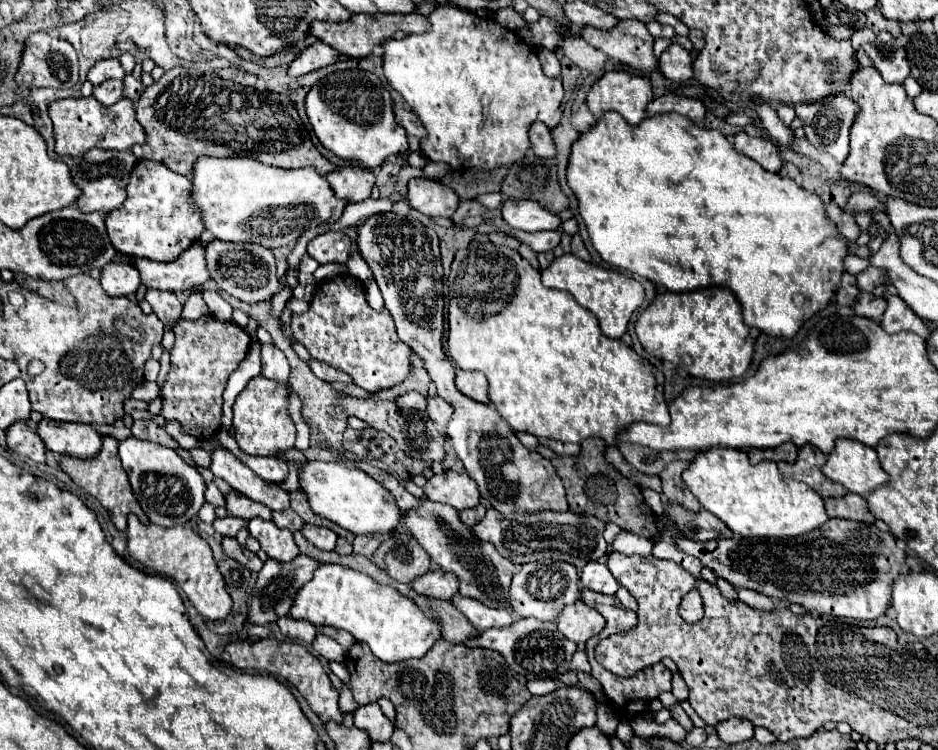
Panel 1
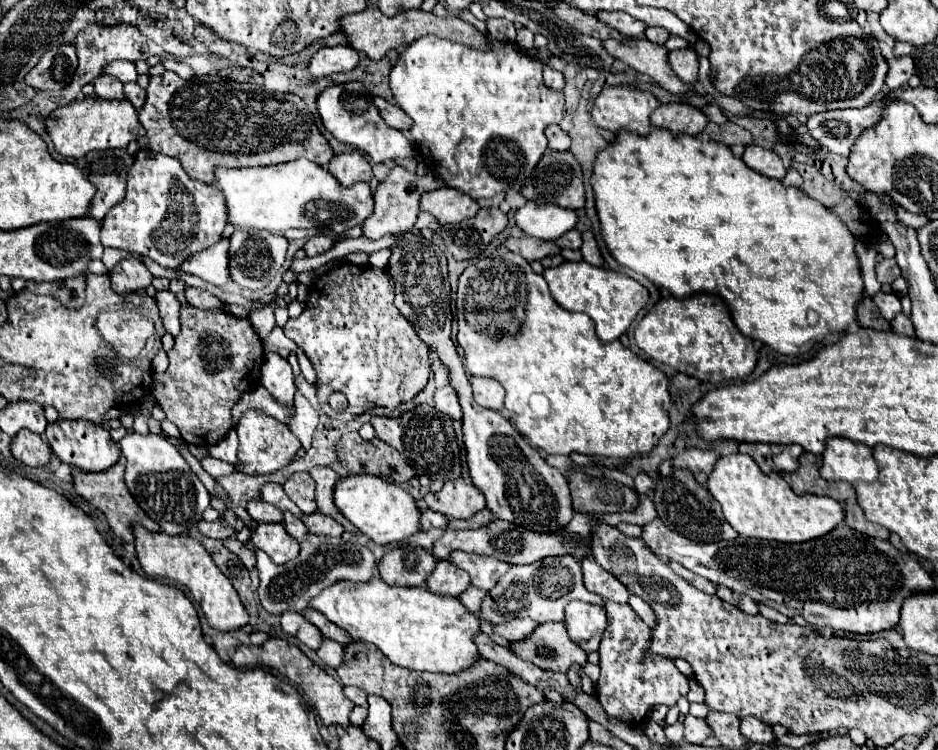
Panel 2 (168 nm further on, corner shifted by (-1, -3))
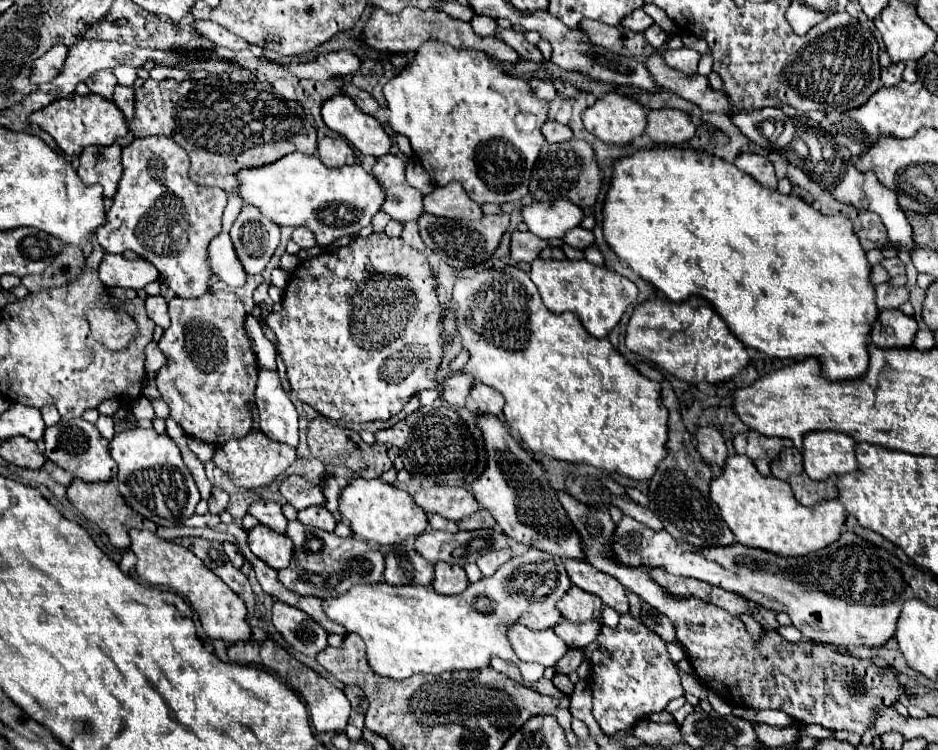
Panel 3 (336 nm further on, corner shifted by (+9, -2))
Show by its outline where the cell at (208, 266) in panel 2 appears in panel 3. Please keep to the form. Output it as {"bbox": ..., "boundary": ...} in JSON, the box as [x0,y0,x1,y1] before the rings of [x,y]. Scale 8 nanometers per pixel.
{"bbox":[209,232,247,286],"boundary":[[[221,232],[209,244],[209,262],[213,274],[217,274],[229,286],[243,286],[247,280],[241,262],[237,260],[237,252],[233,252],[233,242],[227,232]]]}

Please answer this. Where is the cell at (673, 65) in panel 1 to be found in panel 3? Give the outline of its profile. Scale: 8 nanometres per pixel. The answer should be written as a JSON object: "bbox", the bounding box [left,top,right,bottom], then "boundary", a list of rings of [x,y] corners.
{"bbox":[663,48,701,74],"boundary":[[[681,48],[681,50],[665,50],[663,58],[665,58],[667,66],[671,66],[679,72],[685,72],[685,74],[695,74],[701,54],[691,48]]]}

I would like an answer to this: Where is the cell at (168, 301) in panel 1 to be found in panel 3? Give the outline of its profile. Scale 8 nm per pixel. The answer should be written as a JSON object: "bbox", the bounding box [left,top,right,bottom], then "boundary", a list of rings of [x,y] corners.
{"bbox":[145,296,169,328],"boundary":[[[147,296],[145,298],[145,310],[147,316],[161,328],[169,328],[169,314],[167,314],[167,302],[163,296]]]}

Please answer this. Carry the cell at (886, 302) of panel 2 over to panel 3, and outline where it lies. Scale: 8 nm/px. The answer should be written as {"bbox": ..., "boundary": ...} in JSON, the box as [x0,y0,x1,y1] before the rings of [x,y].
{"bbox":[877,282,909,310],"boundary":[[[889,282],[877,286],[877,306],[881,310],[899,308],[907,300],[909,300],[909,290],[907,288],[895,288]]]}

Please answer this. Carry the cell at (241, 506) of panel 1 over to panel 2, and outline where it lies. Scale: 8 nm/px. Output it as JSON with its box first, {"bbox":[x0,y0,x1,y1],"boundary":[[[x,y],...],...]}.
{"bbox":[247,499,283,523],"boundary":[[[251,499],[247,503],[247,513],[257,521],[257,523],[281,523],[283,513],[275,505],[263,503],[261,499]]]}

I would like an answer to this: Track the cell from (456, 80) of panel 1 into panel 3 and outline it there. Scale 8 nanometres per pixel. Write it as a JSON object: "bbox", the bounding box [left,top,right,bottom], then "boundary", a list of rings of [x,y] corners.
{"bbox":[385,40,549,204],"boundary":[[[433,40],[423,44],[413,62],[385,84],[385,98],[391,112],[389,126],[409,138],[417,160],[437,186],[461,182],[469,198],[477,204],[517,202],[529,192],[531,170],[545,142],[541,126],[547,120],[549,104],[539,100],[525,80],[509,76],[499,62],[489,60],[483,52],[455,50],[449,44]]]}

